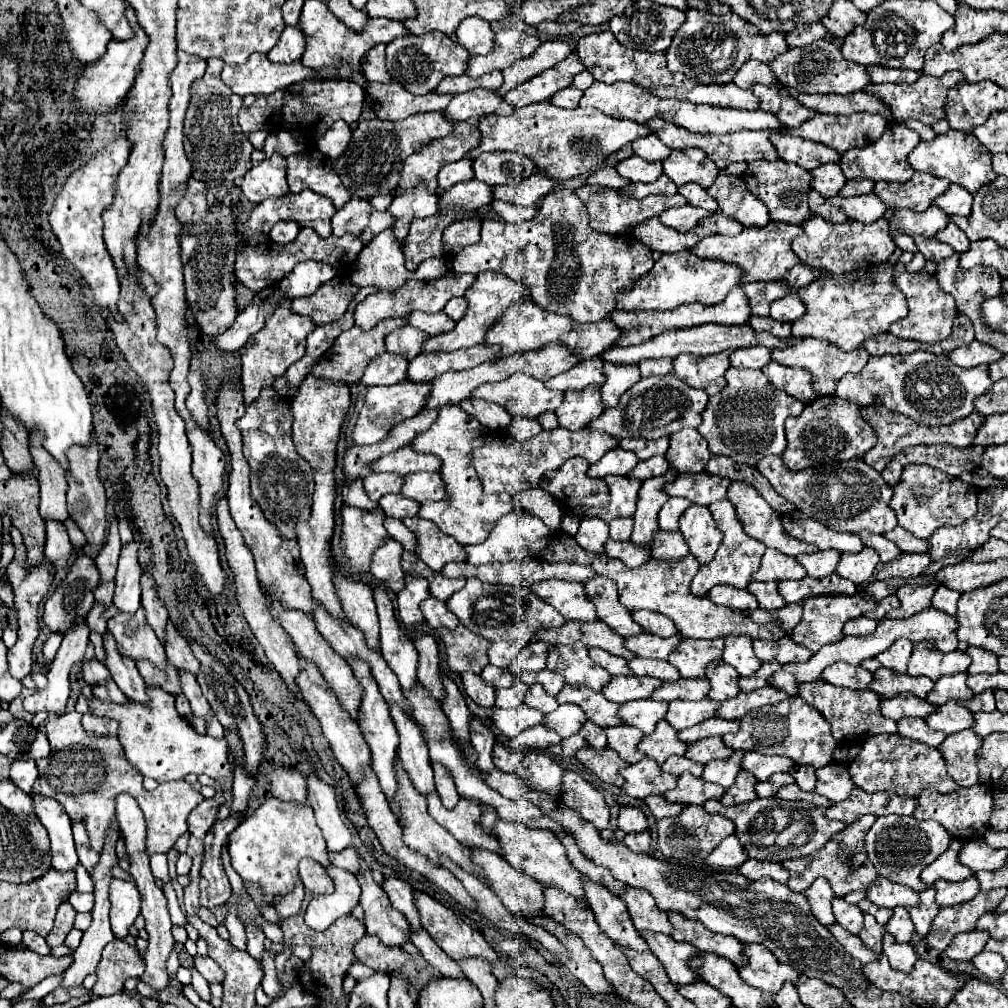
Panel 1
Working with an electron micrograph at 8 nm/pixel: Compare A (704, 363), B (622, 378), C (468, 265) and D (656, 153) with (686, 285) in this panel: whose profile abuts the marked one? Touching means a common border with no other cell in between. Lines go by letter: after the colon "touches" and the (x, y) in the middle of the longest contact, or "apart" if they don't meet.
A: apart
B: apart
C: touches (631, 286)
D: apart

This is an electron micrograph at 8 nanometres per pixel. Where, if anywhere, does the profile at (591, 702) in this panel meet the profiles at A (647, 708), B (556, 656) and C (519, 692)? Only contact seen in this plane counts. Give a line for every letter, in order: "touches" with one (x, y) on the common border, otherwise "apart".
A: touches (619, 716)
B: touches (584, 685)
C: apart

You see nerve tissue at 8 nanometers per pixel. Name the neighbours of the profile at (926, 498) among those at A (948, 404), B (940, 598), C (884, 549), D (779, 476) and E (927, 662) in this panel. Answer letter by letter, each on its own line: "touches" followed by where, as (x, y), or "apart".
A: apart
B: apart
C: apart
D: touches (892, 509)
E: apart

